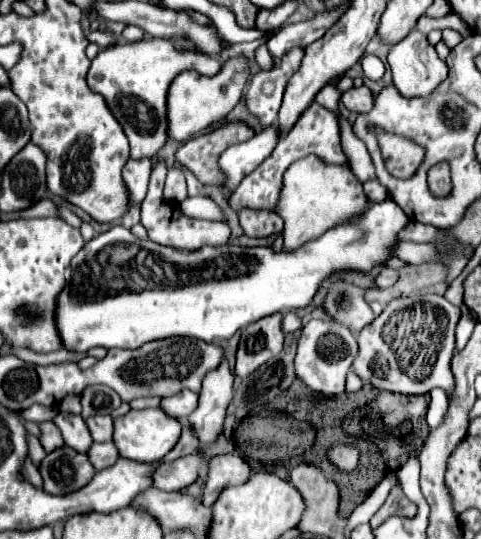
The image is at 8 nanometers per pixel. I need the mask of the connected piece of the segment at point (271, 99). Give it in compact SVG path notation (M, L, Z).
M293 48L293 52L279 56L273 60L271 70L259 70L247 86L247 110L259 120L263 130L273 126L277 120L287 80L301 64L301 50L305 52L305 48Z

